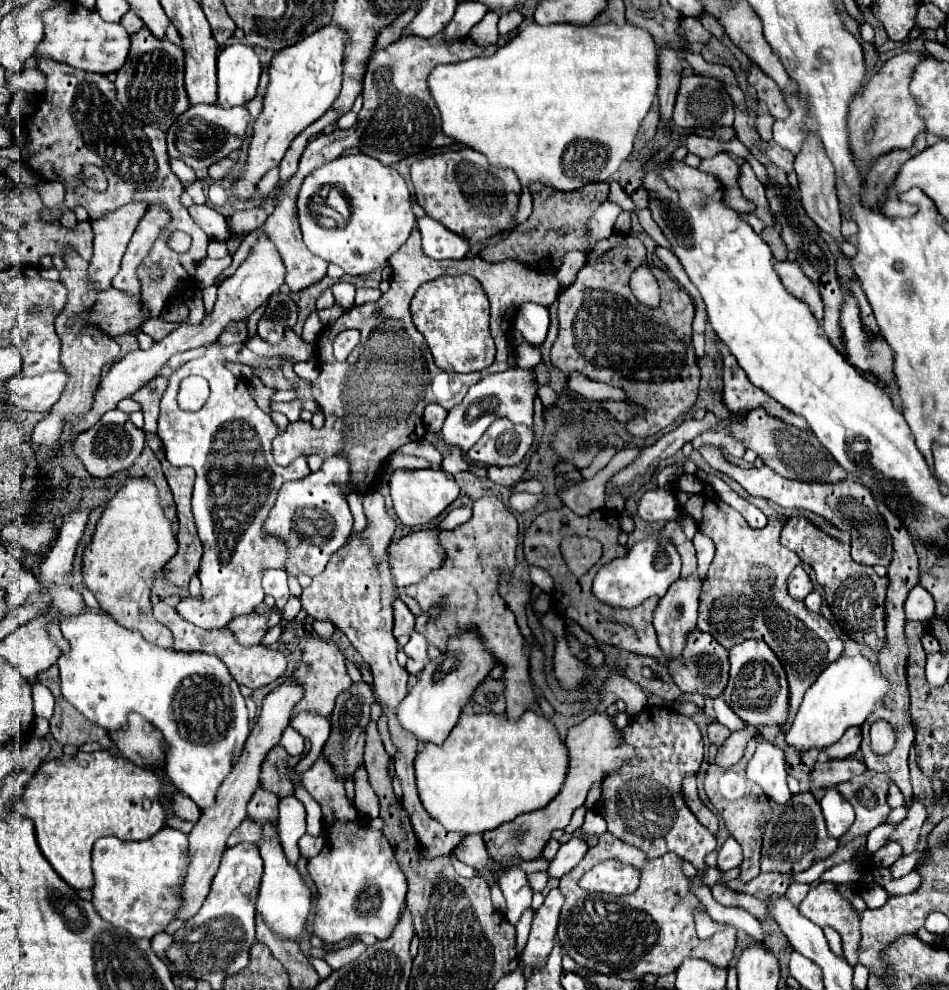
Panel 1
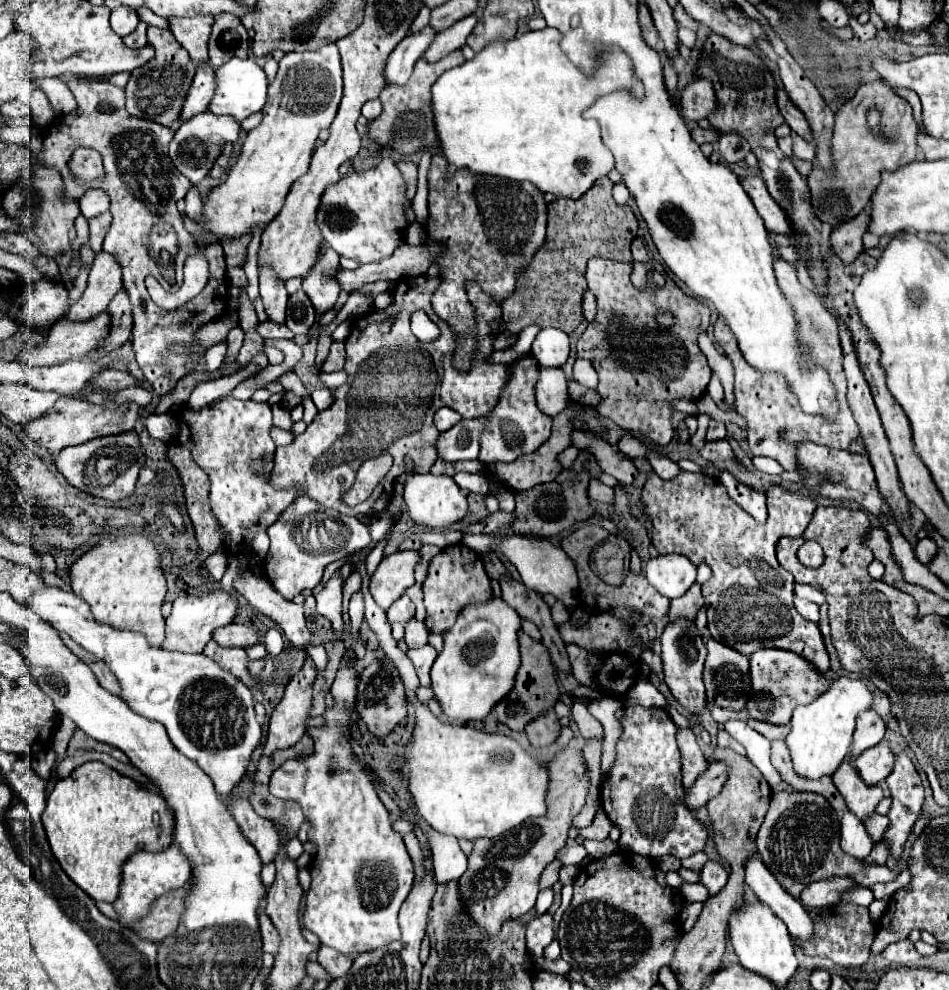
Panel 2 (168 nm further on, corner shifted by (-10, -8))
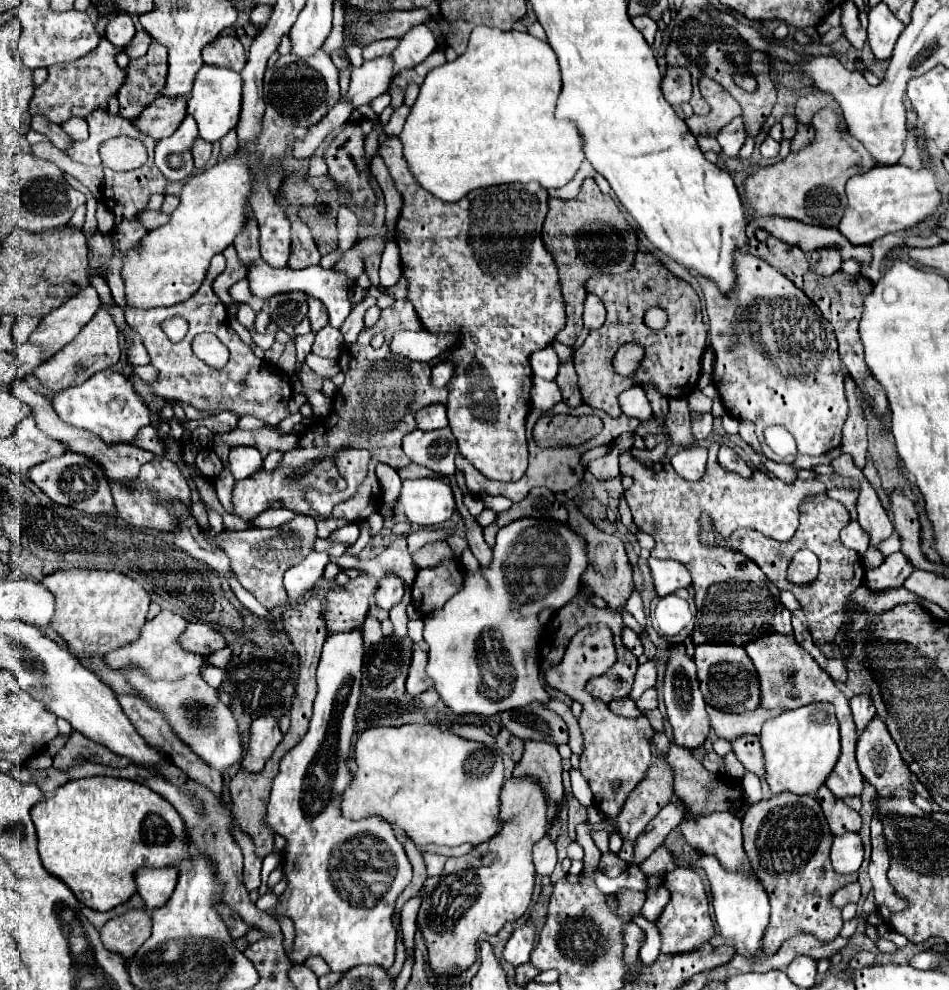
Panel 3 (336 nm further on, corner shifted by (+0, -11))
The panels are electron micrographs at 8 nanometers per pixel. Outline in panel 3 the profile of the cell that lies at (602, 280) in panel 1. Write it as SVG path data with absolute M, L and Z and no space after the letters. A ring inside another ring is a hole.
M637 253L635 265L623 275L595 275L587 281L587 293L597 295L605 309L605 323L589 331L585 343L575 349L575 371L579 377L579 391L583 395L583 403L603 409L609 417L619 417L619 393L633 387L653 381L657 389L667 397L689 397L695 391L697 373L701 373L701 355L705 351L707 329L701 317L699 297L693 287L675 277L655 255ZM659 307L667 311L667 327L661 331L653 331L643 323L643 315L647 309ZM635 341L645 347L645 359L637 369L633 379L623 379L613 371L611 359L615 351L625 343Z

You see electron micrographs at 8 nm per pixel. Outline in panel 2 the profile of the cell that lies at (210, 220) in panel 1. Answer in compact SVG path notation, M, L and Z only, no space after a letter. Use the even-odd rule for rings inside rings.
M191 186L191 190L187 192L185 196L185 202L187 202L187 216L193 220L193 222L199 222L201 220L201 212L203 212L203 200L201 200L201 192L197 186Z

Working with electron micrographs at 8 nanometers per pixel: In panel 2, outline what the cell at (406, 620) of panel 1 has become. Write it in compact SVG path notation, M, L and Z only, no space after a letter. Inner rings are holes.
M407 596L399 598L399 602L395 602L395 606L391 606L391 608L387 610L387 620L389 620L389 624L399 622L399 624L405 626L413 616L415 616L415 606L413 606L413 602L411 602Z

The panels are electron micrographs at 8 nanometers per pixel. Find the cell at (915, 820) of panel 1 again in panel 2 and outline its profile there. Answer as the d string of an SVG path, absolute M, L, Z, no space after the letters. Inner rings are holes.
M879 842L879 844L875 844L875 846L873 846L873 852L871 852L863 862L865 862L865 864L877 862L879 866L885 866L887 858L889 858L889 848L887 848L887 844L885 844L885 842Z

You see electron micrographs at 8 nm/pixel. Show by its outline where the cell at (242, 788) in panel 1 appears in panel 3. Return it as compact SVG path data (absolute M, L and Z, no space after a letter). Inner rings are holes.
M133 909L105 923L99 933L101 933L101 941L105 949L129 959L139 949L139 945L145 939L149 939L149 931L151 931L149 911Z

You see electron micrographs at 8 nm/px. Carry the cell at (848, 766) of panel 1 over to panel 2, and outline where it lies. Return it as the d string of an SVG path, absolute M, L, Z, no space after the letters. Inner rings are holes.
M877 744L871 750L865 750L859 758L853 758L851 764L865 784L879 784L891 774L891 766L895 762L893 752L885 744Z

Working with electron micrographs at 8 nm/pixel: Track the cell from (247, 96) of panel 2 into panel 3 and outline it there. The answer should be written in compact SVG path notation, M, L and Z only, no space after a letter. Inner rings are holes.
M203 65L195 75L193 91L187 101L187 113L197 121L199 137L207 143L219 141L237 125L239 111L241 111L241 75L225 67Z

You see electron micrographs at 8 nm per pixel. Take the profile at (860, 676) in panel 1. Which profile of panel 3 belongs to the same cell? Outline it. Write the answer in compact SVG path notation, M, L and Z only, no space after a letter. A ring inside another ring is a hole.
M811 703L765 721L759 741L765 761L765 781L773 795L783 791L795 795L815 795L833 771L841 751L835 709L829 703Z

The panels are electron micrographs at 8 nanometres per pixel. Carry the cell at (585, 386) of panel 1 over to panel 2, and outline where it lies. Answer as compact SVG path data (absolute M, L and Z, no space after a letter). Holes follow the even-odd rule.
M575 360L575 366L573 366L573 378L581 384L581 386L585 386L585 388L589 388L589 390L597 390L597 372L595 372L595 368L591 366L591 362L585 362L585 360Z

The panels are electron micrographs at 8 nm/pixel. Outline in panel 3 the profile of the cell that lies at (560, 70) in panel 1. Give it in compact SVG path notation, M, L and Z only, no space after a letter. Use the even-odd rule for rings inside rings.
M475 27L471 31L469 37L469 45L467 51L457 57L451 63L445 63L437 69L433 69L419 91L417 101L411 107L411 113L407 115L407 121L403 125L403 131L399 135L399 141L403 143L403 155L407 161L409 171L413 173L413 177L417 179L417 183L431 191L435 197L443 199L445 203L455 203L459 199L463 199L469 191L479 189L479 187L489 187L489 185L501 185L501 183L529 183L529 181L537 181L541 185L549 187L563 187L567 185L573 175L577 173L581 161L585 159L583 149L581 149L581 139L577 133L577 127L569 121L559 121L555 119L555 105L557 105L557 97L561 91L561 77L559 77L559 69L557 69L557 55L551 49L551 45L547 41L541 41L529 33L521 33L521 31L501 31L501 29L493 29L493 27Z

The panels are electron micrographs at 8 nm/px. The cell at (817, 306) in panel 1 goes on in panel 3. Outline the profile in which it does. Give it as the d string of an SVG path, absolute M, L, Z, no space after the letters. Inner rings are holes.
M739 249L737 253L733 253L733 257L735 257L735 285L731 293L721 293L713 281L691 271L691 275L699 281L707 301L709 341L715 351L713 383L717 385L725 409L735 419L753 421L763 453L771 461L791 463L793 457L779 457L767 447L763 431L769 425L787 427L787 431L797 441L797 449L805 455L825 455L837 449L841 445L841 429L847 419L849 407L843 387L841 359L837 353L837 339L833 333L833 325L821 315L817 305L801 289L797 289L789 279L777 273L777 269L773 269L769 263Z

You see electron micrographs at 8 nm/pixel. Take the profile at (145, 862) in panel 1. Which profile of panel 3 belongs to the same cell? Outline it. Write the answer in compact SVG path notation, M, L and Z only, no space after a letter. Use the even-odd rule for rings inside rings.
M167 867L167 869L139 869L137 871L137 887L139 895L143 897L147 909L163 907L171 893L175 891L179 871L177 867Z

